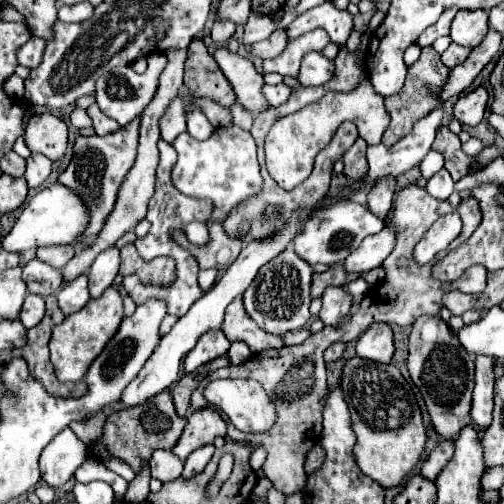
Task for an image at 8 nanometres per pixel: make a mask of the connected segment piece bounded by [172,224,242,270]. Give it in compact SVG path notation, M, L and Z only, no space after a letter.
M212 224L208 228L208 232L210 232L210 238L204 246L190 244L188 238L184 236L184 232L172 232L172 238L178 244L184 244L184 248L188 248L192 252L192 256L196 256L202 270L206 270L206 268L226 270L228 264L232 264L236 260L236 256L240 254L242 242L230 238L220 224Z

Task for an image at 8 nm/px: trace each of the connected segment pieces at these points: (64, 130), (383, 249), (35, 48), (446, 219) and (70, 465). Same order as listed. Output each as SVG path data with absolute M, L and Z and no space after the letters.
M40 112L30 118L24 140L32 152L40 152L50 160L60 160L68 144L68 126L58 116Z
M384 226L378 234L368 236L346 260L344 260L344 268L348 272L368 272L372 268L378 268L384 258L392 252L394 244L396 244L396 228L392 226Z
M32 36L32 40L28 40L22 48L18 48L18 64L26 66L26 68L36 68L40 64L42 52L44 52L44 40Z
M446 214L446 216L440 216L432 228L424 234L424 238L416 244L414 248L414 260L418 264L426 264L430 262L438 252L446 250L448 244L460 234L460 228L462 228L462 222L458 218L458 214Z
M64 428L42 452L40 472L48 486L66 484L76 468L84 462L86 446L76 438L70 428Z

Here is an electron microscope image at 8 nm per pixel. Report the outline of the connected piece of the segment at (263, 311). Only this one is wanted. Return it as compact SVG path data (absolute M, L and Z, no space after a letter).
M288 248L260 268L258 276L244 292L244 308L250 318L270 334L282 336L286 332L300 330L310 322L310 278L312 266L298 258L292 248Z

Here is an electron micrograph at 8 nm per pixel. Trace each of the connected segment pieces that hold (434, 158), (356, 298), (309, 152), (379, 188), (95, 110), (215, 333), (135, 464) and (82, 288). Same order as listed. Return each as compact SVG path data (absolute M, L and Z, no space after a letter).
M430 150L428 152L428 156L422 160L422 164L420 164L420 172L422 172L422 178L426 178L426 180L430 180L440 168L444 166L444 158L442 158L442 154L440 152L436 152L436 150Z
M359 278L354 282L345 285L344 288L346 288L346 291L352 296L353 304L360 304L364 298L363 295L367 293L369 286L363 278Z
M362 74L360 84L352 92L328 92L320 98L320 102L308 104L308 108L302 108L294 114L276 120L264 142L270 176L284 190L292 190L294 186L304 182L312 172L316 154L328 146L340 126L340 120L352 120L354 124L358 124L358 134L366 140L368 146L380 144L380 138L388 128L388 112L384 108L384 98L374 92L366 74Z
M384 178L378 180L370 192L368 192L368 208L372 210L374 216L378 216L380 220L386 218L390 206L392 206L392 194L394 194L394 186L396 180L394 178Z
M96 104L88 108L88 114L90 114L90 118L94 120L94 130L96 130L96 134L98 134L98 136L108 136L108 134L118 132L118 130L122 128L120 124L116 124L116 120L112 120L112 118L104 116Z
M208 330L204 336L200 336L196 348L192 348L192 352L188 352L188 356L184 358L184 370L192 372L202 364L220 358L228 352L228 348L230 340L224 336L222 330Z
M164 390L158 396L154 396L152 400L144 402L142 406L118 410L118 412L110 414L104 424L102 438L96 444L92 444L92 454L96 454L98 458L108 458L108 456L122 458L128 466L132 466L134 472L138 472L140 462L148 460L156 448L170 450L178 442L178 438L184 430L184 424L186 424L186 420L180 418L174 410L170 392Z
M86 274L70 280L70 282L64 282L56 294L58 298L58 306L60 310L68 316L68 314L74 314L78 312L88 300L90 300L90 294L88 294L88 278Z

